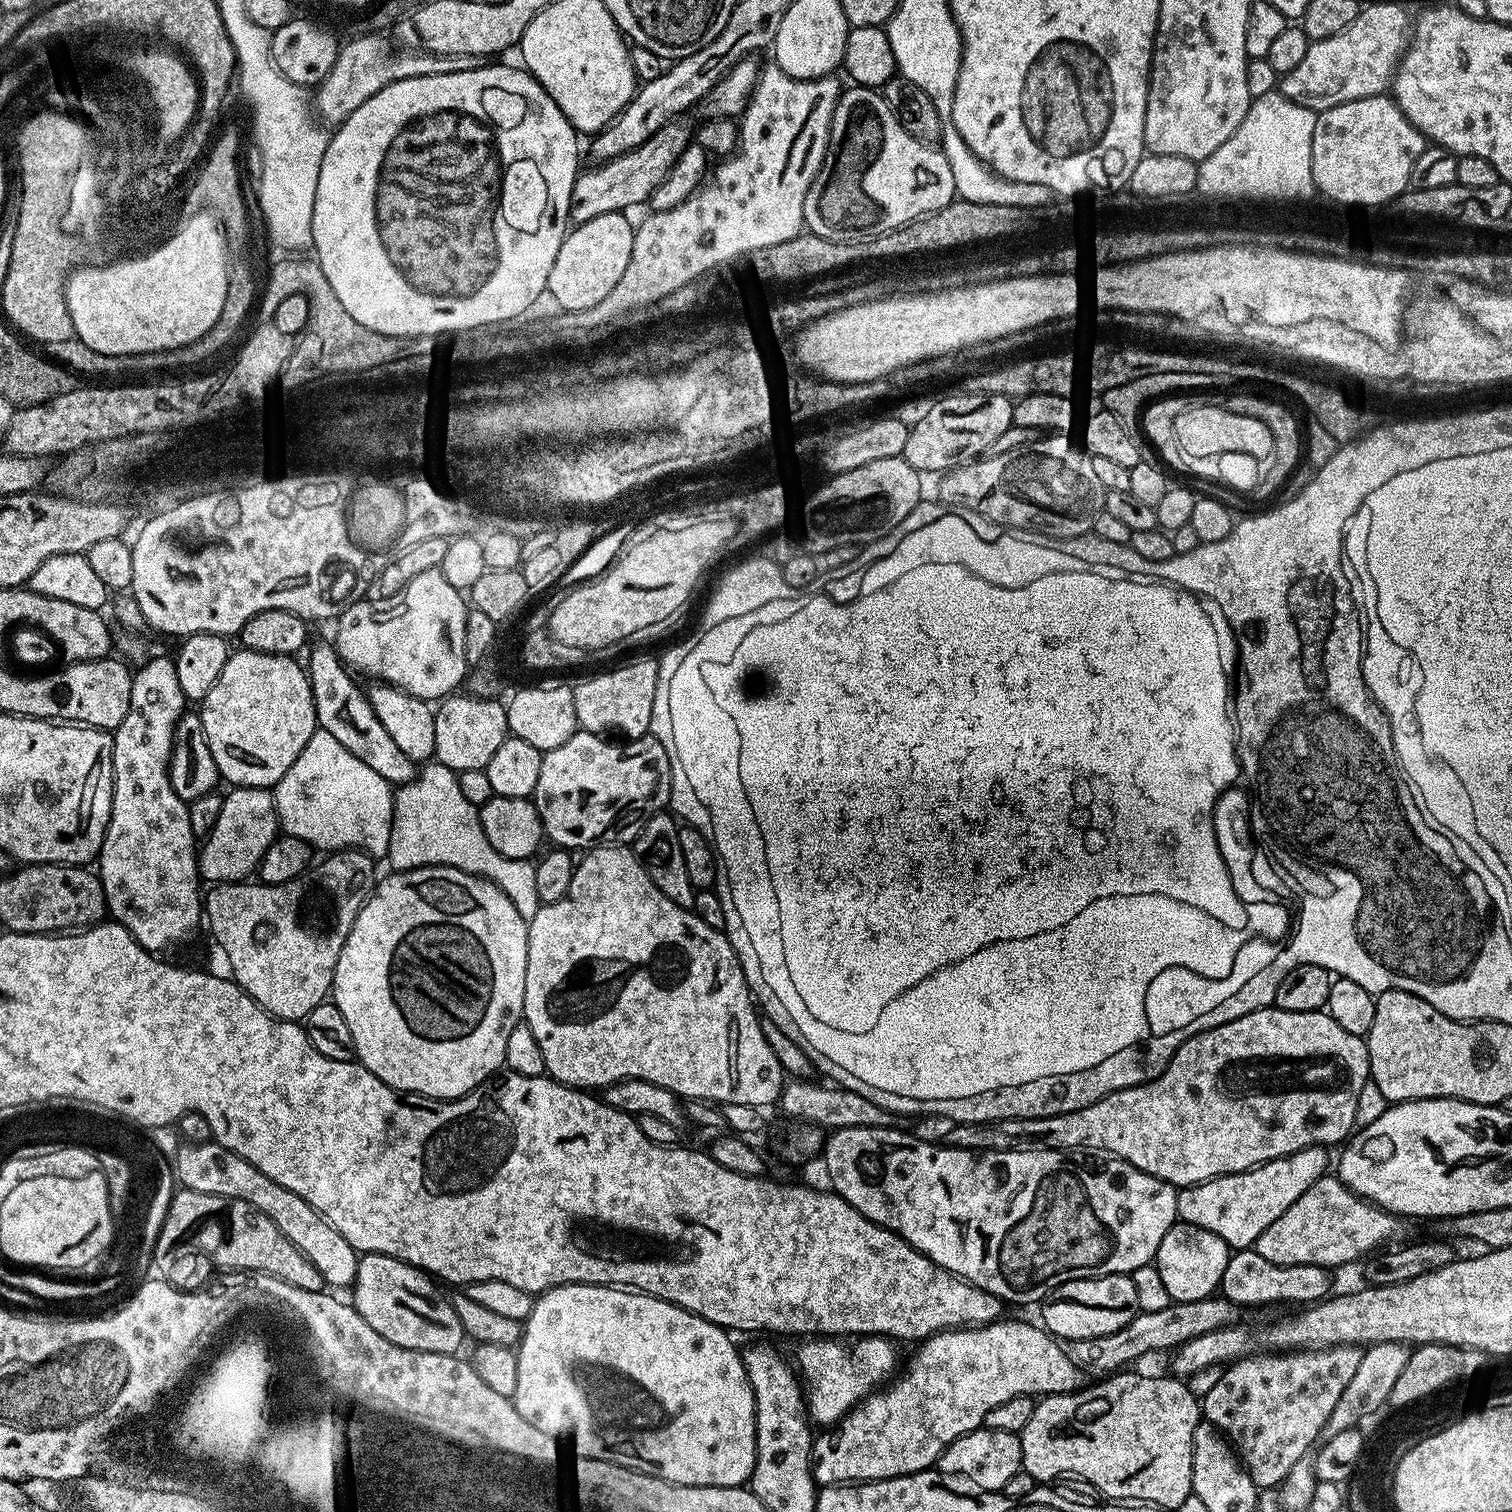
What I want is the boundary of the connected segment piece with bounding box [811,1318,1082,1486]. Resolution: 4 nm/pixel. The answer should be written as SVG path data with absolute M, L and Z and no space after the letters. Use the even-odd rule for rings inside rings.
M1001 1318L995 1320L993 1324L981 1324L979 1326L965 1326L962 1328L949 1328L948 1331L946 1332L938 1332L936 1333L935 1336L929 1336L928 1339L923 1341L923 1343L921 1343L917 1348L920 1349L918 1349L917 1352L913 1354L912 1361L909 1362L908 1369L906 1369L905 1372L903 1369L903 1371L901 1371L899 1375L897 1375L895 1379L893 1379L891 1383L889 1383L887 1387L885 1387L883 1390L873 1391L872 1395L869 1396L867 1400L857 1404L856 1407L853 1408L852 1411L849 1412L848 1415L845 1416L844 1419L841 1420L839 1424L835 1425L835 1427L831 1429L831 1431L828 1430L821 1431L824 1433L822 1433L821 1436L819 1433L819 1435L817 1435L815 1439L813 1439L811 1470L812 1470L812 1478L813 1480L816 1481L817 1485L843 1486L853 1482L867 1482L870 1480L889 1480L890 1478L898 1478L899 1476L909 1476L910 1474L914 1474L915 1472L929 1471L929 1469L931 1469L933 1465L935 1465L937 1461L939 1461L940 1455L943 1454L943 1452L945 1452L959 1436L964 1436L967 1434L967 1432L973 1432L974 1429L981 1427L981 1425L983 1425L984 1423L984 1419L986 1418L986 1414L990 1414L990 1410L994 1410L994 1406L1002 1406L1002 1402L1010 1402L1010 1398L1018 1398L1019 1396L1030 1396L1036 1398L1039 1397L1041 1394L1063 1394L1066 1392L1075 1392L1077 1391L1079 1385L1076 1383L1078 1383L1079 1380L1082 1380L1081 1373L1079 1371L1074 1370L1074 1365L1072 1363L1071 1355L1069 1355L1069 1353L1066 1351L1065 1345L1061 1343L1061 1341L1057 1339L1057 1337L1053 1336L1051 1332L1045 1330L1043 1327L1037 1326L1037 1328L1035 1328L1034 1325L1027 1324L1027 1322L1024 1320L1007 1320L1007 1318Z

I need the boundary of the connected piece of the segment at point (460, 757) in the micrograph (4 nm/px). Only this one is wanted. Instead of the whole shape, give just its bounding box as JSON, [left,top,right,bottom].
[434,694,510,773]

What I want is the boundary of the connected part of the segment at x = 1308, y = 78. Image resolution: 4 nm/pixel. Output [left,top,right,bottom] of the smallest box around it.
[1278,4,1410,114]

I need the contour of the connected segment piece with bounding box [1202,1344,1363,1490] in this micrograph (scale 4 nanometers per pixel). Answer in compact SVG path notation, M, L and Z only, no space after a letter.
M1336 1344L1332 1348L1301 1348L1294 1352L1265 1352L1263 1354L1249 1354L1243 1360L1233 1360L1231 1364L1223 1369L1220 1381L1202 1396L1202 1416L1207 1423L1212 1424L1224 1433L1225 1437L1238 1449L1238 1455L1252 1475L1252 1481L1261 1489L1271 1489L1280 1485L1285 1474L1298 1462L1298 1458L1309 1451L1312 1443L1315 1445L1321 1439L1326 1420L1330 1414L1334 1414L1334 1406L1338 1406L1338 1398L1342 1398L1342 1390L1349 1384L1350 1378L1358 1371L1358 1364L1362 1362L1363 1351L1355 1344Z

